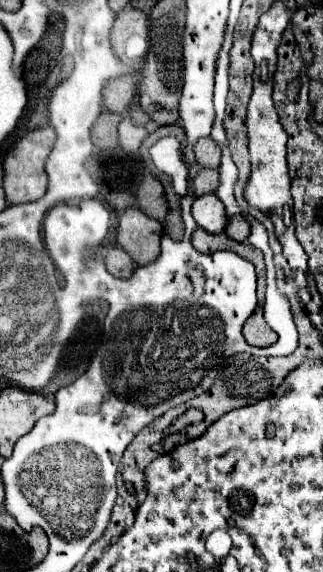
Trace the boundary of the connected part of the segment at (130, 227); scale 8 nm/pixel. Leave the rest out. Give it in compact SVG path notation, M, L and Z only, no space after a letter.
M128 207L118 217L116 243L138 263L146 265L160 255L160 237L162 225L144 215L136 207Z

